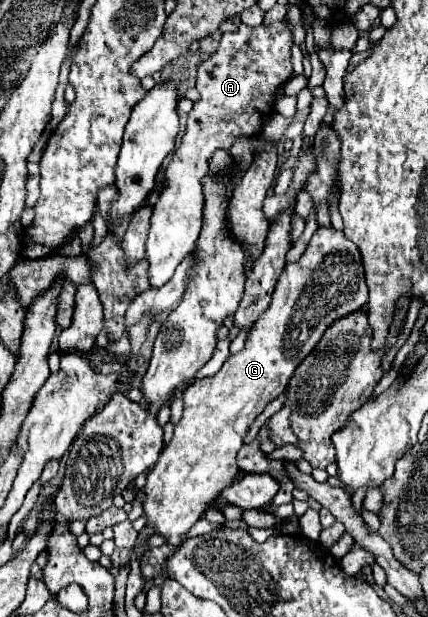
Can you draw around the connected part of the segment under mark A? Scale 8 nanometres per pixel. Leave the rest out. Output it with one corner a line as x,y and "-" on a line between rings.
283,22
273,26
245,26
237,32
225,32
217,50
209,60
201,62
197,70
197,90
201,92
189,118
187,130
173,160
165,172
165,188
155,204
151,230
147,240
149,284
151,288
163,286
183,262
185,256
195,252
195,242
203,226
203,186
201,180
209,172
209,158
215,150
229,150
239,136
259,136
263,124
271,120
273,96
283,80
293,72
291,66
291,32

